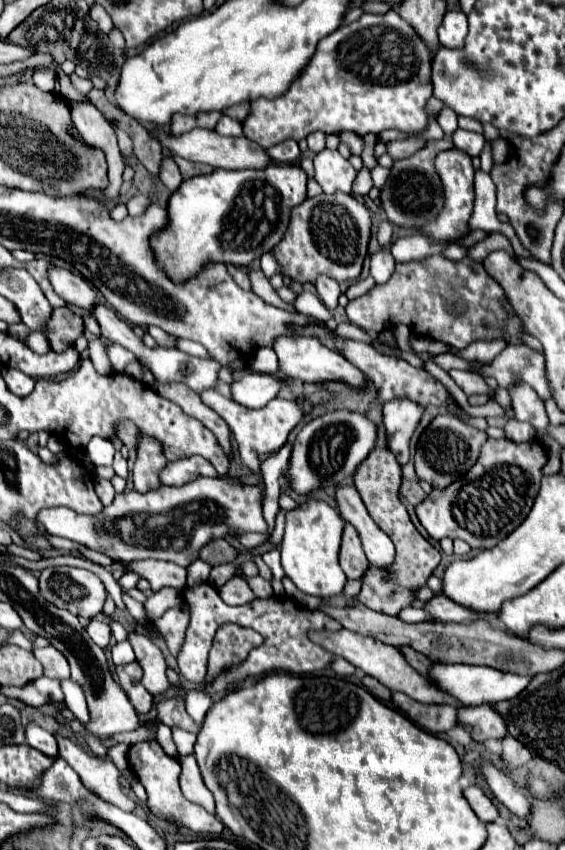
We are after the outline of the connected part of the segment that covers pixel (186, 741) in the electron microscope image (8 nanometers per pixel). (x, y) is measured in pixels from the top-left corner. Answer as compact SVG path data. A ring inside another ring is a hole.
M172 728L172 736L174 742L178 746L178 754L192 754L194 750L194 742L196 742L196 734L194 732L186 732L182 728Z

